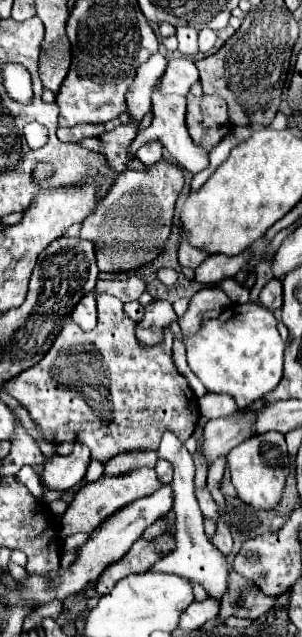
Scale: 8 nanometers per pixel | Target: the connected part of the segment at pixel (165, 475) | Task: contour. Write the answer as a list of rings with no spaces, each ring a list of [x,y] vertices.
[[[158,459],[156,463],[156,475],[160,479],[160,483],[170,483],[172,481],[172,469],[170,469],[170,463],[164,461],[164,459]]]

